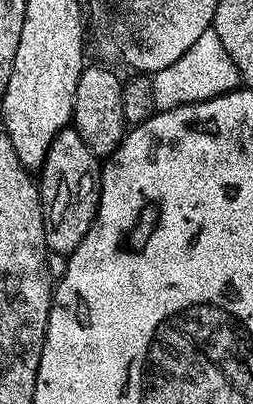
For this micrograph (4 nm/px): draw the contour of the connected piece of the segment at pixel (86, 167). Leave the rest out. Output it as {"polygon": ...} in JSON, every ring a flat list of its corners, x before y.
{"polygon":[[73,128,61,130,48,148,48,156,40,167,40,197,44,216,44,240,51,254,69,256,88,236,98,211,98,197,102,183,100,159,91,152,88,144,80,140]]}

